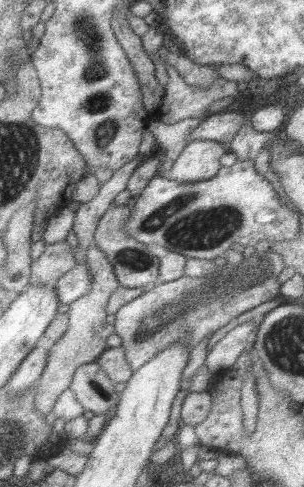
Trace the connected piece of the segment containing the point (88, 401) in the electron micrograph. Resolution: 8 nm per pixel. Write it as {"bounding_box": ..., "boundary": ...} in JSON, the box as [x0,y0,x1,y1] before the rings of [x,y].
{"bounding_box":[68,363,120,415],"boundary":[[[96,363],[80,365],[68,387],[76,401],[94,415],[104,415],[108,407],[116,407],[120,393],[114,391],[114,381],[110,381]]]}

